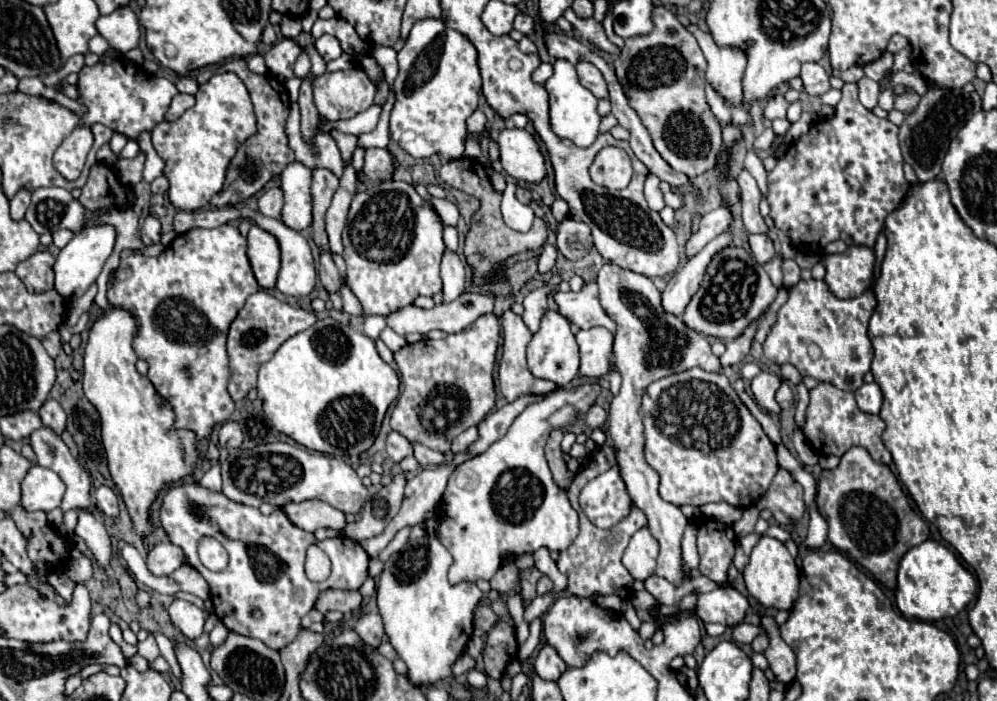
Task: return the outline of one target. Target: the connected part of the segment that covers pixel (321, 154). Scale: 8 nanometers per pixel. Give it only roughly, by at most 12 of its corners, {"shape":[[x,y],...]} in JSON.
{"shape":[[298,104],[286,120],[288,146],[308,168],[342,176],[340,150],[316,128],[302,138]]}

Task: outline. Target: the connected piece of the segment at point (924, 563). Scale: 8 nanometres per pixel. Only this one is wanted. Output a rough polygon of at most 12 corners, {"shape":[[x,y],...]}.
{"shape":[[936,540],[900,562],[896,604],[906,618],[956,616],[974,574]]}

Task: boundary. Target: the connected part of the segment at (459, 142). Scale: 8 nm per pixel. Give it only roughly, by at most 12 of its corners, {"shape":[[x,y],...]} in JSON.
{"shape":[[422,18],[398,52],[390,136],[464,154],[482,76],[474,44]]}

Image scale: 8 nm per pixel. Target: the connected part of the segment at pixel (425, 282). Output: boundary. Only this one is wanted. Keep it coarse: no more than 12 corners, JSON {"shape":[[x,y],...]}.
{"shape":[[412,184],[358,192],[342,232],[364,316],[442,292],[436,212]]}

